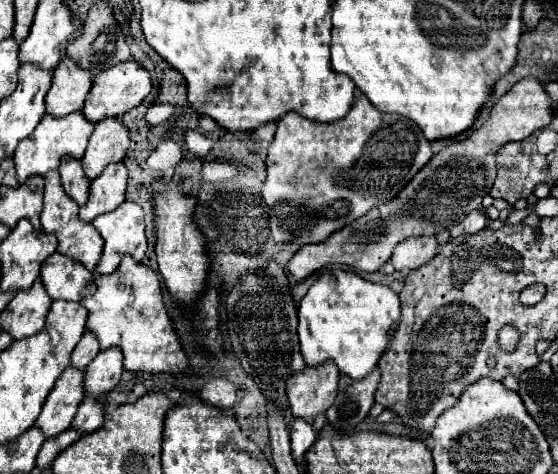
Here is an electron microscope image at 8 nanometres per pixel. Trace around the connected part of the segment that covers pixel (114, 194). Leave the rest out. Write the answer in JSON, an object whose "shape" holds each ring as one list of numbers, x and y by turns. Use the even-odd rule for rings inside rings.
{"shape":[[122,163,108,165,100,177,96,177,90,185,90,199,84,207,80,207,80,219,90,223,98,215,110,213,124,201,128,171]]}

